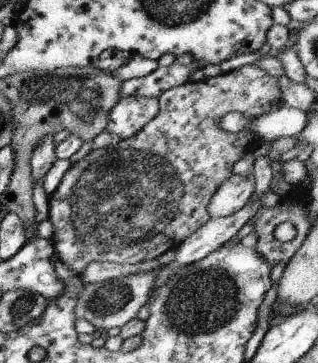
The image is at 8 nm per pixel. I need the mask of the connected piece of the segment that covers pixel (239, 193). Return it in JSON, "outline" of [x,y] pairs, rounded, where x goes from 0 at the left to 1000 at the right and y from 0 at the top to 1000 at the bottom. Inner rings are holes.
{"outline":[[[736,482],[667,540],[651,570],[664,603],[692,603],[752,584],[802,529],[802,490]]]}

